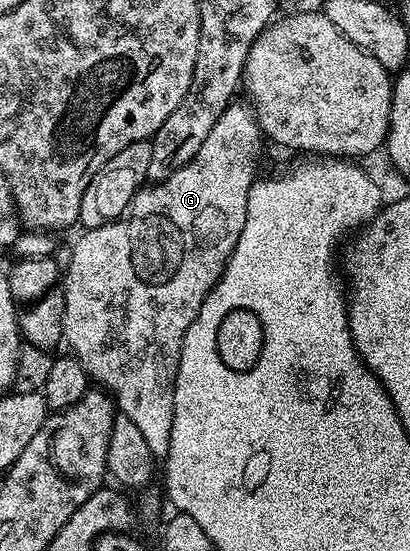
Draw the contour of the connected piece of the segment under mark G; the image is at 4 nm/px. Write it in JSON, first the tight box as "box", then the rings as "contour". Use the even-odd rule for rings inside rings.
{"box":[63,101,265,460],"contour":[[[233,101],[221,113],[217,125],[213,125],[213,133],[205,137],[205,145],[197,149],[195,160],[186,163],[181,169],[177,169],[163,183],[144,186],[135,192],[133,201],[127,206],[127,214],[122,219],[115,220],[114,223],[106,223],[100,227],[92,227],[84,230],[83,236],[75,243],[75,248],[71,251],[71,260],[65,263],[65,313],[63,314],[63,338],[70,354],[81,361],[81,365],[87,370],[88,380],[95,379],[100,388],[106,391],[115,400],[118,410],[133,425],[137,425],[137,430],[145,437],[145,445],[149,445],[149,453],[155,456],[156,460],[166,460],[169,453],[169,437],[173,433],[173,401],[175,400],[175,382],[179,372],[179,358],[183,348],[183,338],[193,325],[197,313],[201,313],[201,305],[205,297],[217,285],[217,281],[223,275],[225,265],[241,237],[241,229],[245,229],[245,213],[247,212],[247,202],[249,201],[249,189],[257,181],[255,175],[255,162],[259,159],[259,154],[263,151],[265,136],[255,120],[255,112],[246,102]]]}

